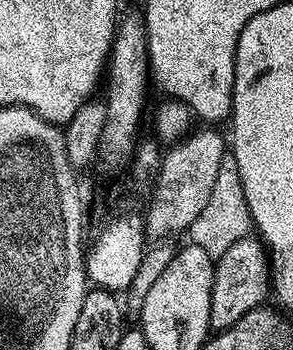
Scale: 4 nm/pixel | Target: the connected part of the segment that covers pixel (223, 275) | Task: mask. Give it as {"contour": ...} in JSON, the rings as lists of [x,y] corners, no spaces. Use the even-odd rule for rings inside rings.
{"contour":[[[248,236],[237,240],[229,252],[215,259],[213,272],[213,292],[209,296],[209,324],[211,330],[218,332],[228,330],[245,312],[264,305],[269,294],[269,259],[260,239]]]}

